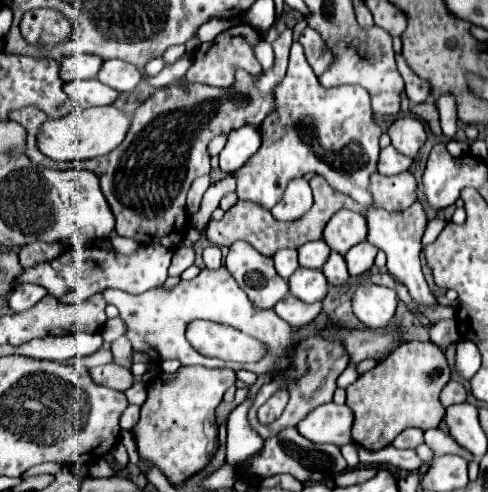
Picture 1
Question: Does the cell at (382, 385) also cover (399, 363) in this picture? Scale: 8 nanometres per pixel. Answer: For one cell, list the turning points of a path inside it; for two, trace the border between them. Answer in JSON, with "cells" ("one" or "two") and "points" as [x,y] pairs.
{"cells":"one","points":[[395,376]]}

